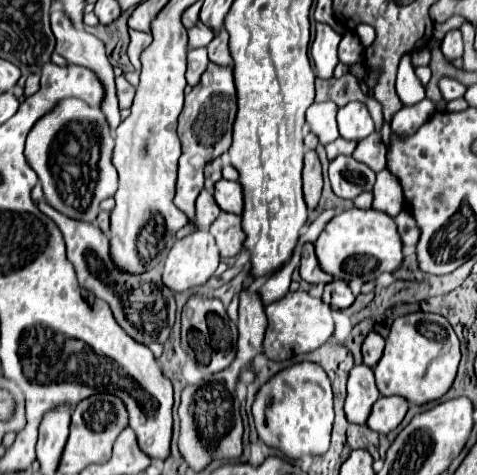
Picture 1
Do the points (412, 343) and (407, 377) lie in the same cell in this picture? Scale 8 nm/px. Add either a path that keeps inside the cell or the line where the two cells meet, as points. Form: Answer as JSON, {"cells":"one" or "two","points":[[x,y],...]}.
{"cells":"one","points":[[406,360]]}

